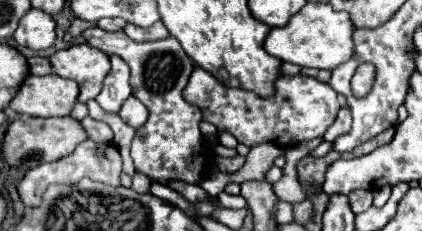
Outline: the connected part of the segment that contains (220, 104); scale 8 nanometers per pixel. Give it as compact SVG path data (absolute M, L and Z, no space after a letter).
M194 66L188 84L182 90L182 96L186 102L202 110L204 122L214 124L218 132L230 132L248 148L264 142L274 142L280 148L290 148L300 142L324 136L340 110L338 94L328 84L302 74L280 76L274 82L274 94L262 98L242 88L230 88L216 80L204 68Z

